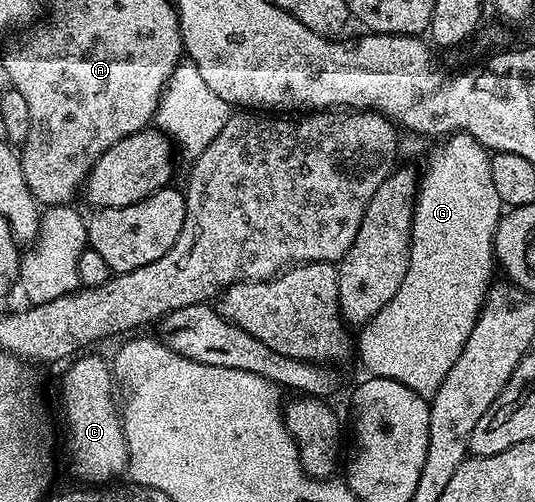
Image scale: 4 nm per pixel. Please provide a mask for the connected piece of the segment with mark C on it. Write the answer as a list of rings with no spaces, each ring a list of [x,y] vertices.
[[[92,354],[73,359],[67,365],[68,373],[64,376],[64,412],[68,415],[68,460],[72,463],[72,472],[78,479],[88,480],[84,482],[92,486],[108,486],[125,475],[128,467],[128,443],[124,437],[117,397],[116,400],[112,397],[113,369],[109,361],[107,364],[102,357],[88,355]]]

